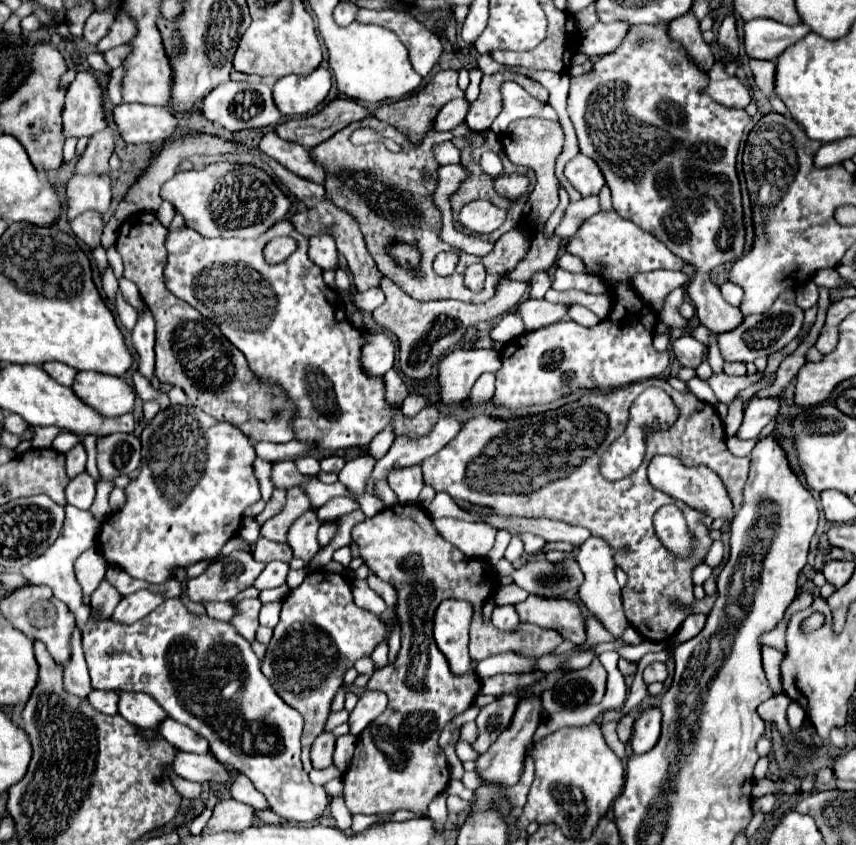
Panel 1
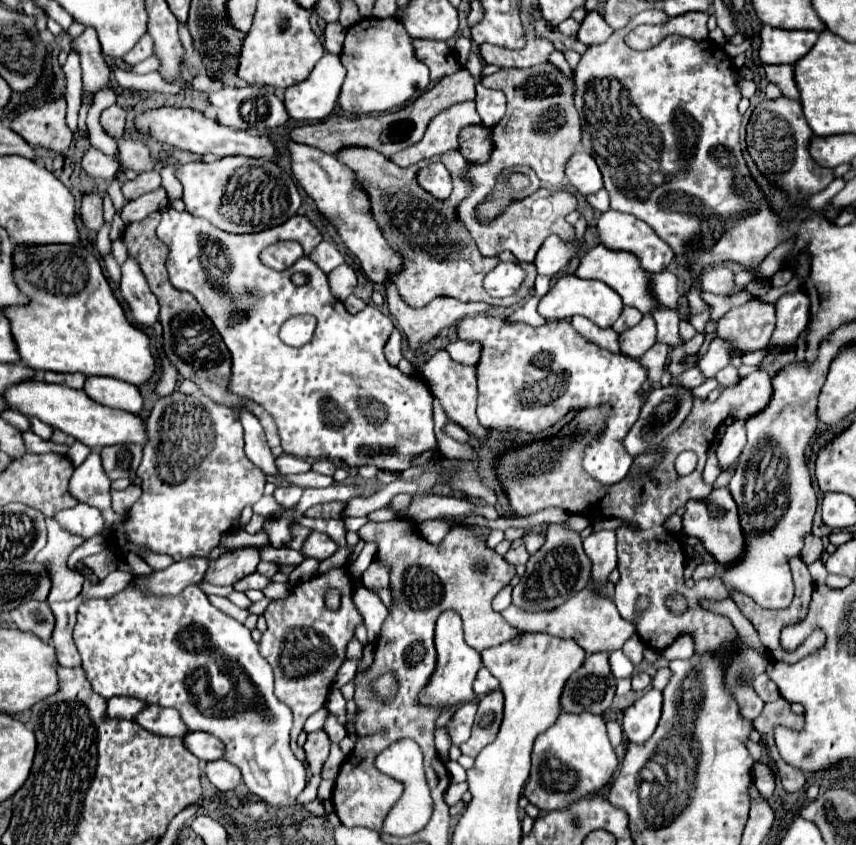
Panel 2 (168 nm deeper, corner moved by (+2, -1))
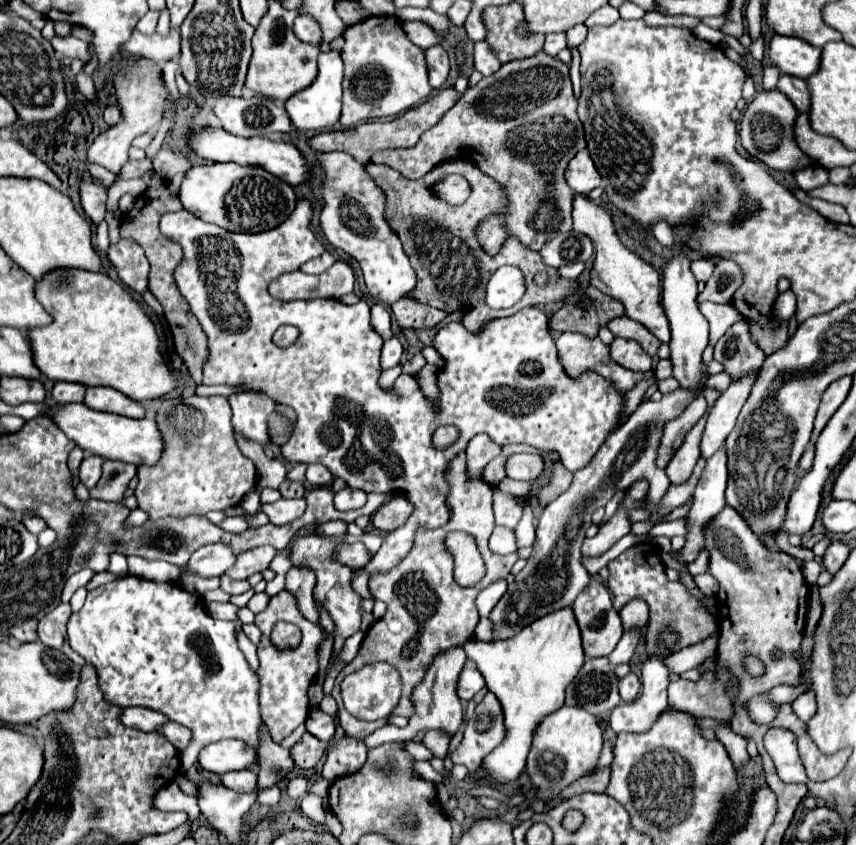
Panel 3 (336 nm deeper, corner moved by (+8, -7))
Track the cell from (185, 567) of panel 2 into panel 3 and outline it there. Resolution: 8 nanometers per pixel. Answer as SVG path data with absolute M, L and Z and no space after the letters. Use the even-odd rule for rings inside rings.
M204 545L200 547L186 565L186 571L196 573L200 577L220 577L234 563L234 555L228 547L220 545Z

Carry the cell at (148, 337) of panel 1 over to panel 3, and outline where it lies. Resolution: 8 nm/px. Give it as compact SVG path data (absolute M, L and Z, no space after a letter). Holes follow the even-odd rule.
M120 239L118 245L112 245L108 259L118 271L120 281L138 295L148 291L148 259L144 249L132 239Z

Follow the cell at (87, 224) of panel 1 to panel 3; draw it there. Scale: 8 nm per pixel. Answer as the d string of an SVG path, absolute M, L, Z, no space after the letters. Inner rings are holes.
M80 183L80 199L84 213L92 219L94 225L98 225L106 215L106 189L96 183Z

